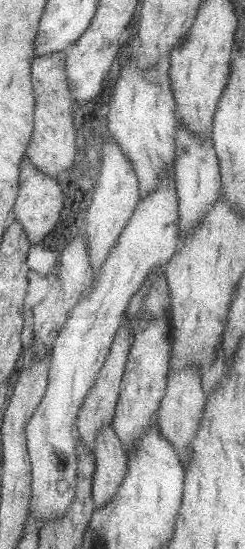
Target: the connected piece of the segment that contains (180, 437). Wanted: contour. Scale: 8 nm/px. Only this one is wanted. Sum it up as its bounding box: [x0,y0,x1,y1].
[154,368,205,454]

